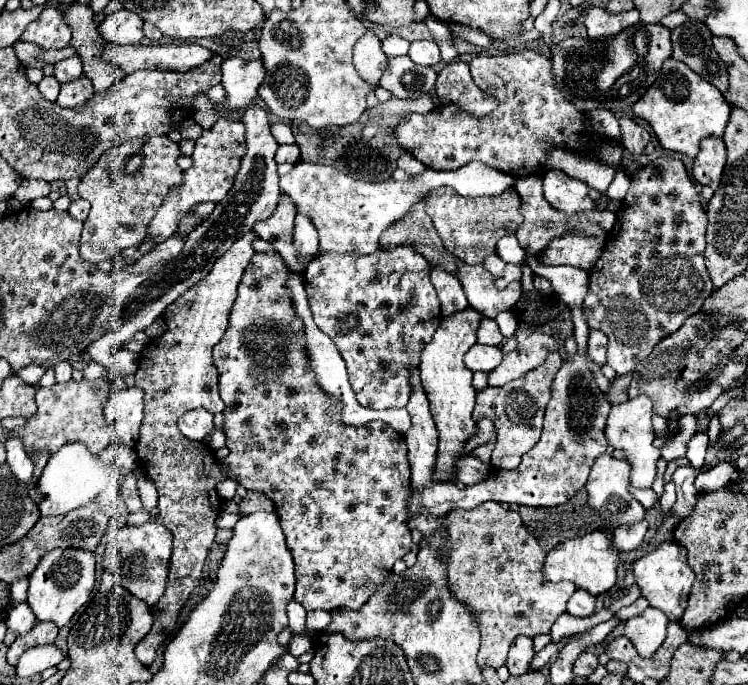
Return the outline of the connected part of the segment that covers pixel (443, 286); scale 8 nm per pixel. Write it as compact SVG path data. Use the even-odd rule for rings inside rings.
M432 268L432 286L438 292L442 304L442 316L450 316L468 306L464 290L456 276L444 272L442 268Z

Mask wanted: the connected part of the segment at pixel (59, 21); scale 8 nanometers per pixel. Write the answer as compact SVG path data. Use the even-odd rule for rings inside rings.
M44 8L42 14L32 20L20 36L22 42L32 42L42 48L70 48L72 32L64 22L64 14L56 8Z

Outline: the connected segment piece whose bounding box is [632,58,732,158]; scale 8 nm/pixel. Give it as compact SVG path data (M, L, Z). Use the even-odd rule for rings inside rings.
M668 58L660 70L658 80L632 106L632 110L652 126L662 148L686 154L688 158L696 158L700 152L700 142L706 136L724 136L732 108L722 98L722 92L716 90L710 82L702 80L686 64Z

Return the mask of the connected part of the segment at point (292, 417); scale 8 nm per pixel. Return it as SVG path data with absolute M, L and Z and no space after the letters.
M254 254L252 262L248 264L240 286L238 286L238 298L232 306L230 322L228 328L222 336L222 340L214 346L214 364L218 368L218 382L220 382L220 396L226 404L224 408L224 432L226 432L226 446L230 448L230 454L222 460L226 470L230 474L236 474L238 484L242 484L246 490L256 490L272 498L276 506L276 514L280 516L280 524L288 542L288 550L294 558L296 566L296 592L294 600L300 602L308 612L310 610L336 610L336 608L350 608L350 610L360 610L360 606L376 592L376 586L392 574L392 566L398 558L402 558L410 546L412 546L412 536L410 530L406 528L406 522L412 518L410 506L408 506L408 494L410 494L410 462L408 462L408 450L404 444L404 436L390 426L382 422L368 422L366 426L360 428L346 428L342 426L336 416L334 416L334 404L332 400L316 386L314 376L308 368L306 352L304 352L304 328L302 322L294 316L294 308L290 304L290 290L286 286L288 282L288 266L284 266L284 260L280 254Z

